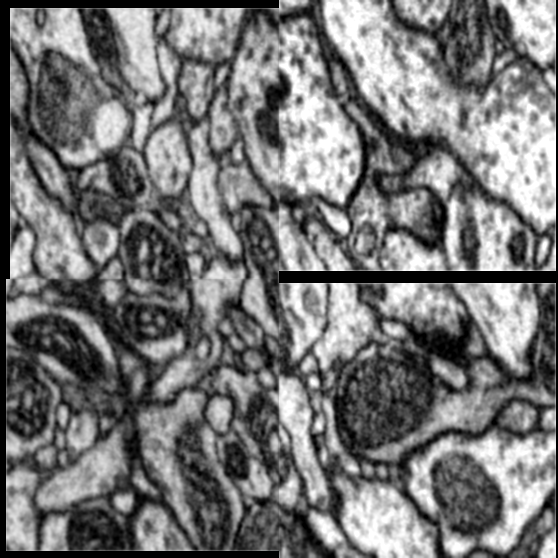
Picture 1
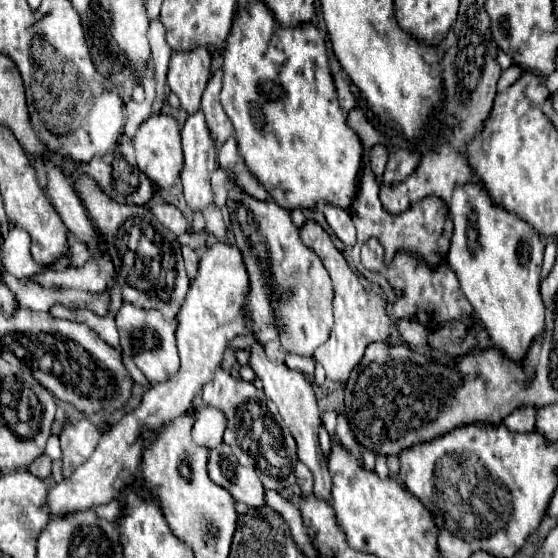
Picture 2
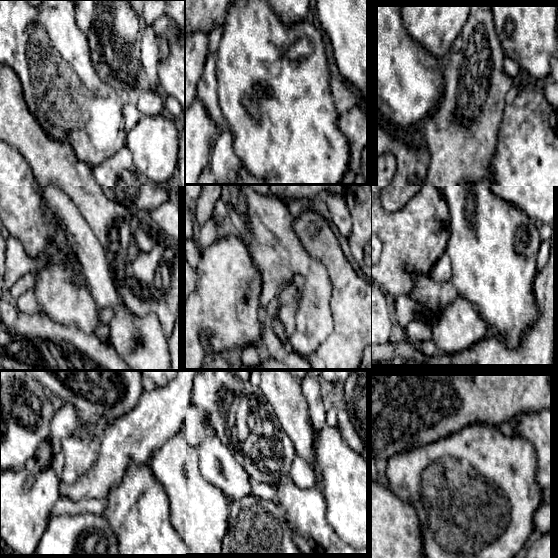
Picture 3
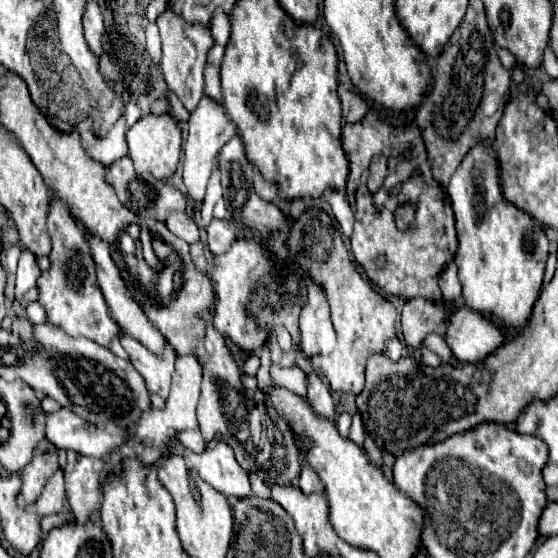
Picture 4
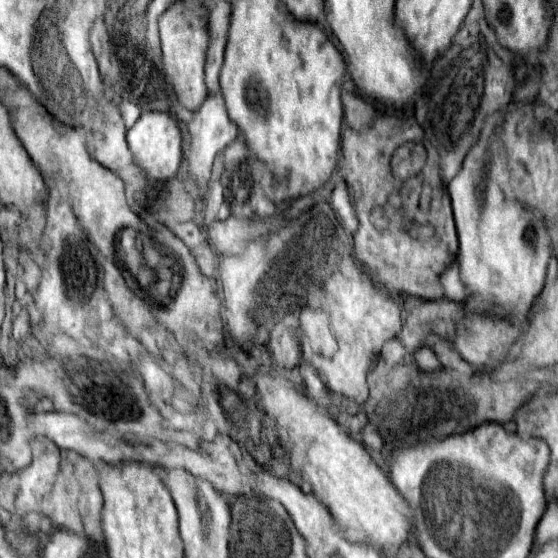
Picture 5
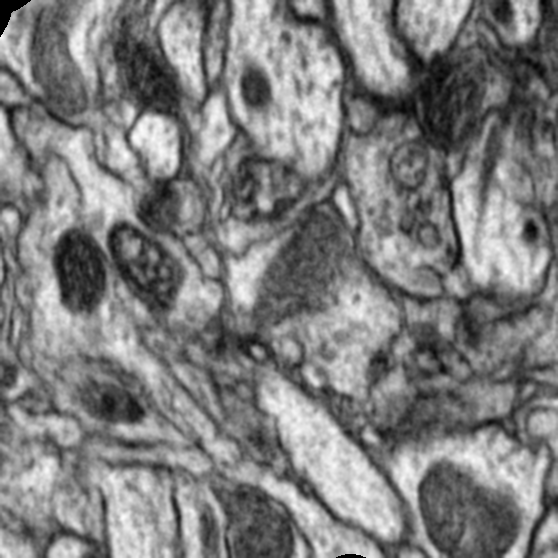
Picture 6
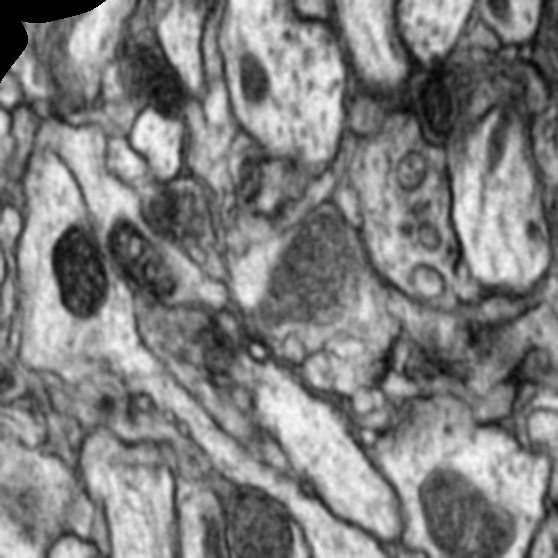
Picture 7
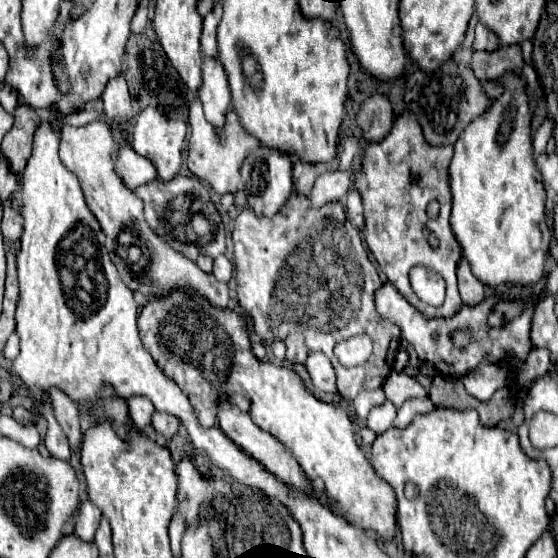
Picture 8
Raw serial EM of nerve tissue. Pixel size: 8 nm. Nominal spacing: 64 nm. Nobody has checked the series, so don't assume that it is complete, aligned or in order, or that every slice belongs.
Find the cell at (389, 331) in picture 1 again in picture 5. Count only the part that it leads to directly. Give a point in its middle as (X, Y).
(443, 348)

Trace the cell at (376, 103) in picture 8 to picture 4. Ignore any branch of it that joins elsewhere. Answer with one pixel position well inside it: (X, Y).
(354, 107)

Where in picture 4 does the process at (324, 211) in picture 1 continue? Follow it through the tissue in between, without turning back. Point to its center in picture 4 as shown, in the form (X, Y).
(341, 209)

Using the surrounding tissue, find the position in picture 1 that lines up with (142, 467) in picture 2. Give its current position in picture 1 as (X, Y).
(147, 459)

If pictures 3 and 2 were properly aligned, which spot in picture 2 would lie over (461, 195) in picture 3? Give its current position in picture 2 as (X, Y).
(467, 203)

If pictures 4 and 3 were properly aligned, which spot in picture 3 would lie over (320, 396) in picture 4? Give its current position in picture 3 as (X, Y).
(314, 391)

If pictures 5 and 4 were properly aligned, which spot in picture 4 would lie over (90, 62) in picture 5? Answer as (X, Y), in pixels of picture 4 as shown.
(90, 62)

